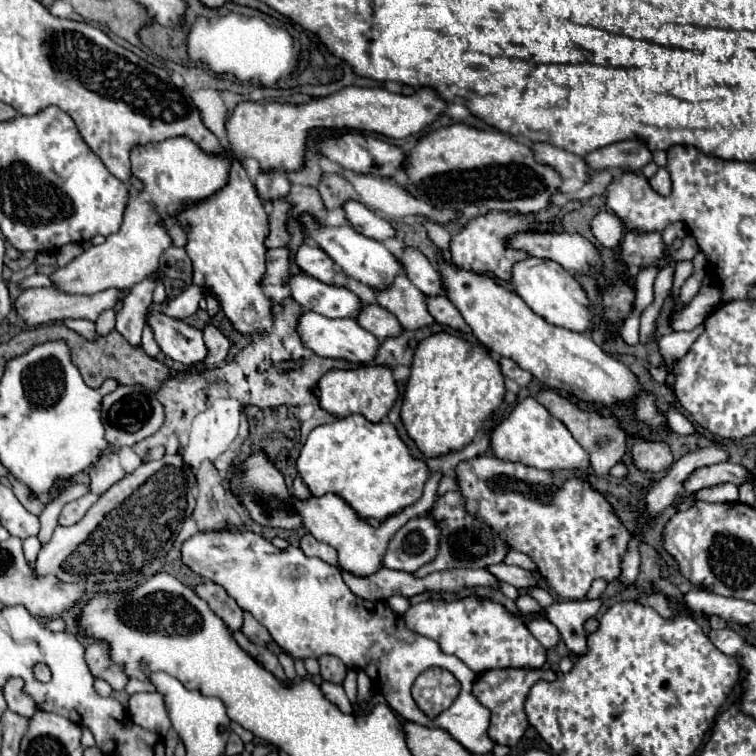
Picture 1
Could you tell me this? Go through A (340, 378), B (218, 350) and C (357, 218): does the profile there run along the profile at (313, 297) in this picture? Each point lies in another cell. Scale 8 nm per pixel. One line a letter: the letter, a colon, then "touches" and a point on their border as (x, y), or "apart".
A: apart
B: apart
C: apart

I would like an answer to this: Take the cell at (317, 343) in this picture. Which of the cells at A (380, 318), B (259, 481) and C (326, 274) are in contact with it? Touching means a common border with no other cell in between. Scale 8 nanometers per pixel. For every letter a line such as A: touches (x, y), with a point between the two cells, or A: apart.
A: touches (366, 330)
B: apart
C: apart

